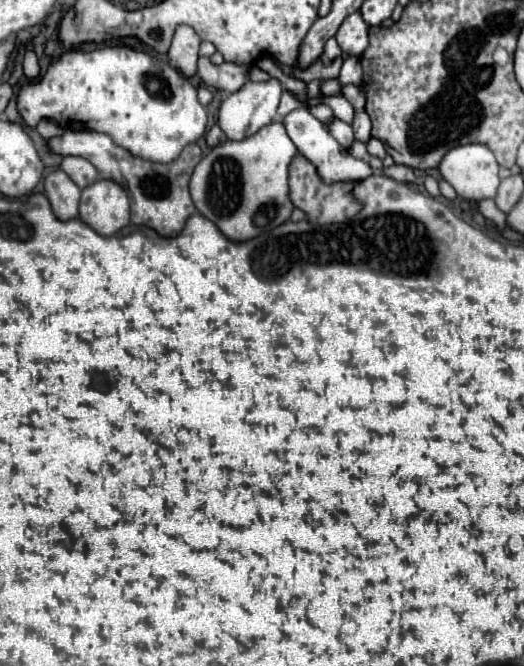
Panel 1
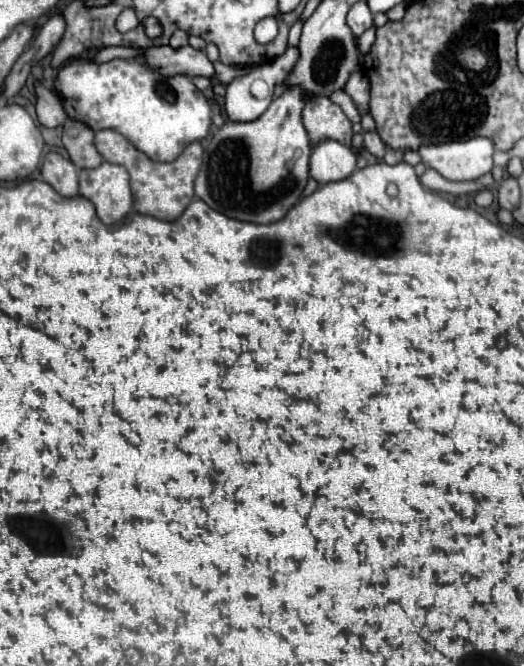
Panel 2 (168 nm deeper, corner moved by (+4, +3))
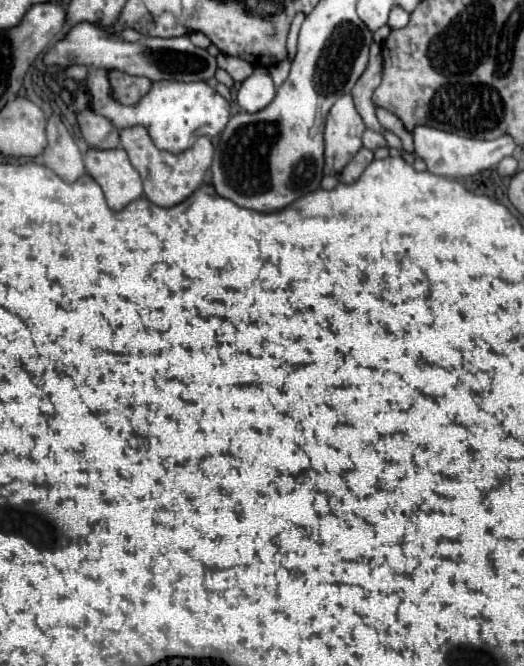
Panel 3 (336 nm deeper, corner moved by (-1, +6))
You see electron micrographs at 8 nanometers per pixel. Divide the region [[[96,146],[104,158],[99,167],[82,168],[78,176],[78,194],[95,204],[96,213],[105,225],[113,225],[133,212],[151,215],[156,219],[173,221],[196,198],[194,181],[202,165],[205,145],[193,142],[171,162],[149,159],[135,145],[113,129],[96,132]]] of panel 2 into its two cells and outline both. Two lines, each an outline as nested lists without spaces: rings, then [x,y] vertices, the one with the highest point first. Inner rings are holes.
[[[103,129],[96,132],[96,146],[104,161],[121,164],[130,176],[130,187],[134,198],[133,212],[151,215],[156,219],[173,221],[182,215],[182,211],[196,198],[194,181],[202,165],[205,145],[203,142],[193,142],[185,147],[181,155],[171,162],[157,162],[149,159],[135,145],[113,129]]]
[[[103,161],[99,167],[82,168],[78,194],[95,204],[96,213],[105,225],[113,225],[133,213],[130,176],[121,164]]]

